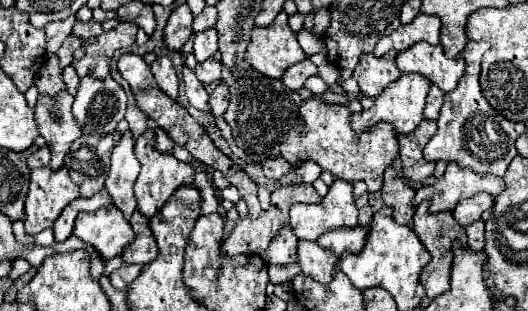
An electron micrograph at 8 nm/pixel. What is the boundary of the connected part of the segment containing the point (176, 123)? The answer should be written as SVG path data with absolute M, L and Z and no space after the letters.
M123 54L123 56L119 58L119 62L117 62L117 68L119 68L121 76L129 82L129 86L131 86L135 98L137 98L137 106L139 106L151 120L155 120L155 124L157 124L159 128L163 128L163 130L169 134L169 138L171 138L173 142L177 142L179 146L185 146L197 160L201 160L201 162L205 162L207 166L211 166L211 168L223 172L223 176L241 192L243 200L247 202L247 206L249 206L249 216L257 218L257 216L261 214L261 206L259 206L259 200L257 200L257 184L255 184L229 156L225 156L225 154L213 144L213 140L209 138L209 134L205 132L205 128L203 128L201 124L197 124L197 122L193 120L193 116L191 116L177 100L169 98L165 92L161 92L161 88L159 88L157 84L153 84L155 78L153 78L153 74L151 74L151 68L145 64L145 60L143 60L141 56L137 56L137 54Z

